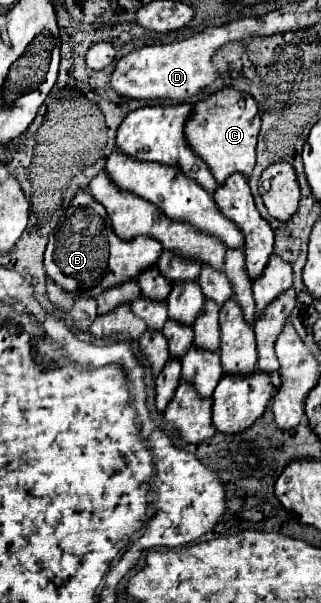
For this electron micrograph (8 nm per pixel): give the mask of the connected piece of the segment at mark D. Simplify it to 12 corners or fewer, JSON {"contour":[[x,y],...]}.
{"contour":[[228,28],[142,46],[112,72],[128,98],[188,100],[216,78]]}

